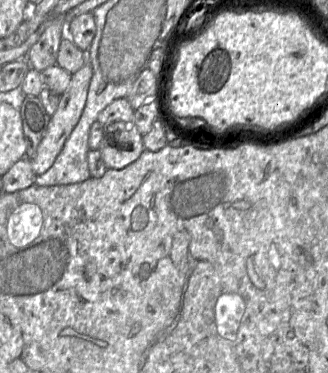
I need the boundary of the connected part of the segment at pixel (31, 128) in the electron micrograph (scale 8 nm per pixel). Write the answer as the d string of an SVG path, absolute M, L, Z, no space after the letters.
M24 96L19 111L27 144L24 158L33 159L48 128L51 116L46 112L38 96Z

